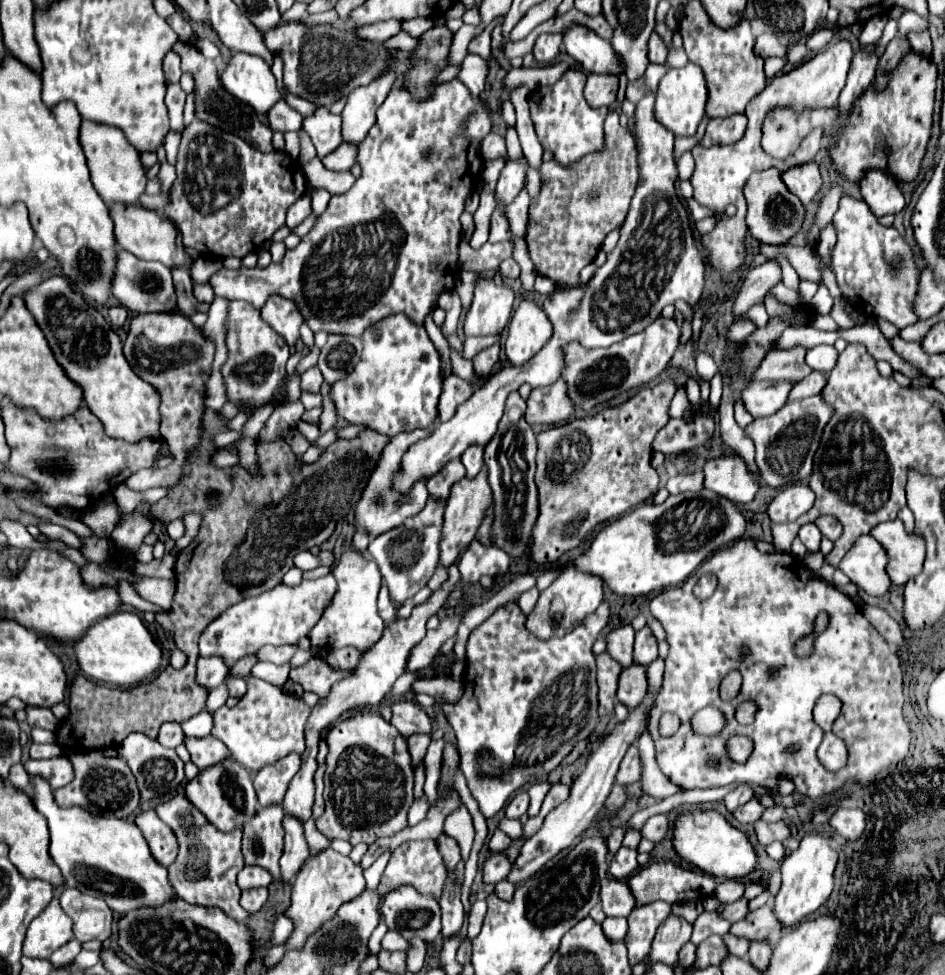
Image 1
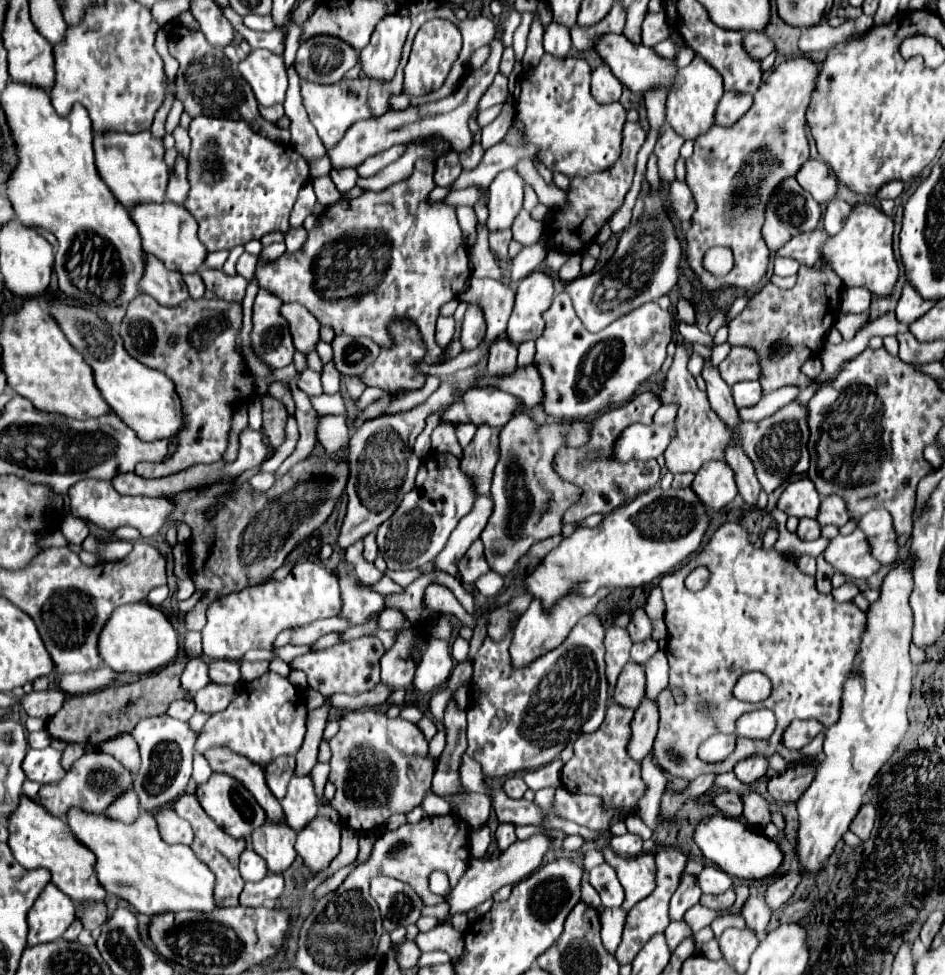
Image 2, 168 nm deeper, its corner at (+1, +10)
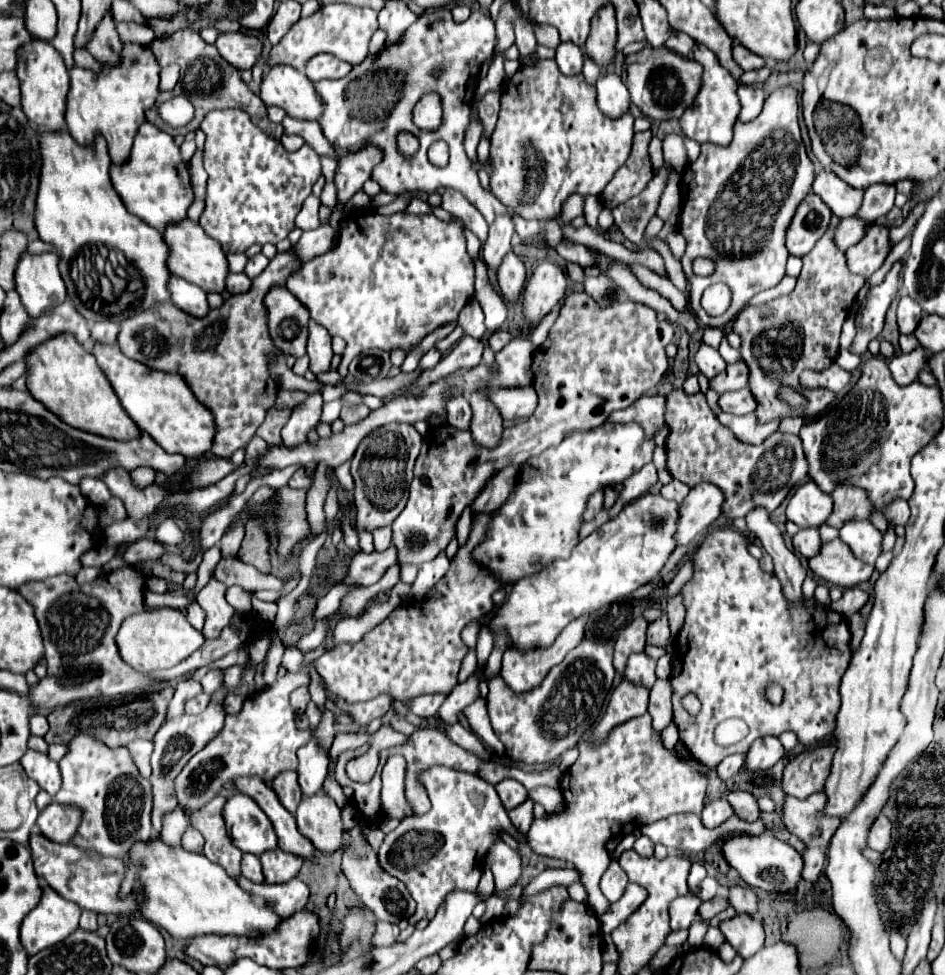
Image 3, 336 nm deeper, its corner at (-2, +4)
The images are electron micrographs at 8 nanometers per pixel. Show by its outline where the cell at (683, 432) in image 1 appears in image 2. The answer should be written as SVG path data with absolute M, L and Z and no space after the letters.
M631 424L627 426L619 438L615 440L615 450L611 456L619 462L629 460L651 460L665 452L667 442L671 440L673 424L671 426L657 426L657 424Z

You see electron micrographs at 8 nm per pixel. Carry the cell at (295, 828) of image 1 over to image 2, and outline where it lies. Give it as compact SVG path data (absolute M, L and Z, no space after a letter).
M311 774L293 776L287 788L287 796L281 800L287 824L297 832L317 814L317 796Z

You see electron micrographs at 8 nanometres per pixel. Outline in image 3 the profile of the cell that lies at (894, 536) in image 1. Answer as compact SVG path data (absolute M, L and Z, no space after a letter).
M852 520L840 528L840 538L866 564L874 564L882 554L882 536L884 534L868 520Z

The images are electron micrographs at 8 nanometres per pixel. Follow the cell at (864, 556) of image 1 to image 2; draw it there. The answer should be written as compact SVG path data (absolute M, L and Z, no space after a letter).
M855 530L849 536L839 534L829 540L823 558L847 578L869 578L881 566L875 558L871 558L871 550L867 550L867 540L863 540L861 530Z

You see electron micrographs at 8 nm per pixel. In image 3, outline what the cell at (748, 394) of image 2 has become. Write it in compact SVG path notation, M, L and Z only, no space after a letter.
M742 388L742 390L734 390L734 392L726 392L720 396L718 400L722 412L730 412L730 414L750 414L754 412L756 404L754 404L754 396L748 388Z

